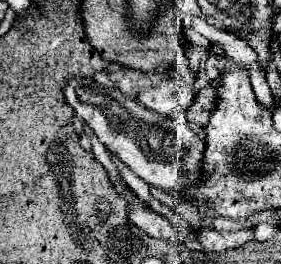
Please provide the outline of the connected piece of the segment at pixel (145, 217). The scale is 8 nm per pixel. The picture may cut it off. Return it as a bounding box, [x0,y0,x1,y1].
[123,196,175,240]

